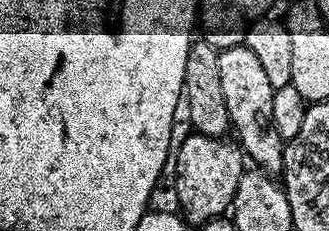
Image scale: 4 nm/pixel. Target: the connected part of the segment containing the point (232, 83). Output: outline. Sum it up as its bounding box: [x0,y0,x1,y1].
[219,45,285,177]

